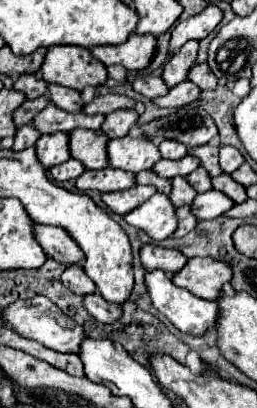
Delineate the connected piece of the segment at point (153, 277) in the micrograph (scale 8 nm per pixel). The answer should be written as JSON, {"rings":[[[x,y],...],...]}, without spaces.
{"rings":[[[144,271],[144,281],[152,307],[166,315],[168,321],[182,333],[202,335],[208,327],[216,323],[216,303],[202,301],[200,297],[194,297],[190,291],[176,287],[164,271]]]}

